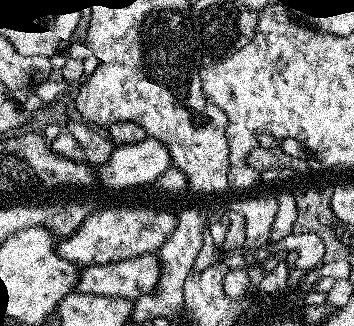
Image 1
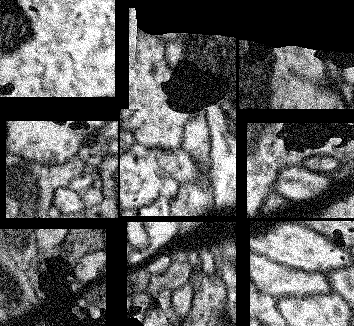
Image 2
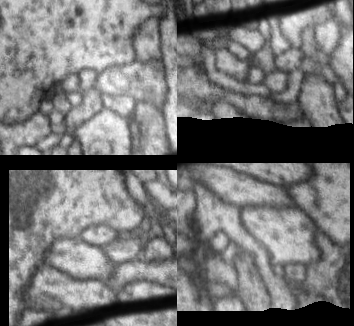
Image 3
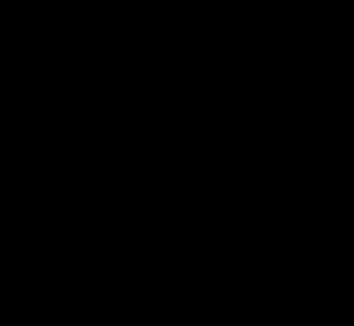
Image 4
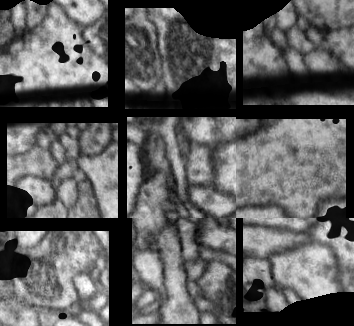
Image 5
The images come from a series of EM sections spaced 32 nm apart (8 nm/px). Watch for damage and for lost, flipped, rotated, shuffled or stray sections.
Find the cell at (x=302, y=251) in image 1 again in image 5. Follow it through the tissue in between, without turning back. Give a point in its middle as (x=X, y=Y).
(x=85, y=289)

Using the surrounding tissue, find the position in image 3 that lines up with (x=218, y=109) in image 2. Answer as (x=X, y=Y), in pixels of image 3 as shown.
(x=172, y=25)

